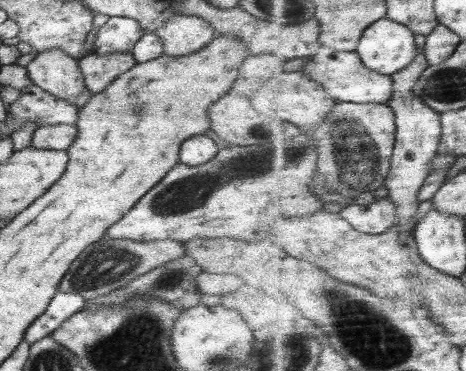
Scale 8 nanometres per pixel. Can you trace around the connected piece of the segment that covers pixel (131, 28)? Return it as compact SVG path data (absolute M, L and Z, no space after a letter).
M110 17L99 28L92 50L98 55L114 52L131 53L135 43L143 36L144 28L137 20L125 17Z

